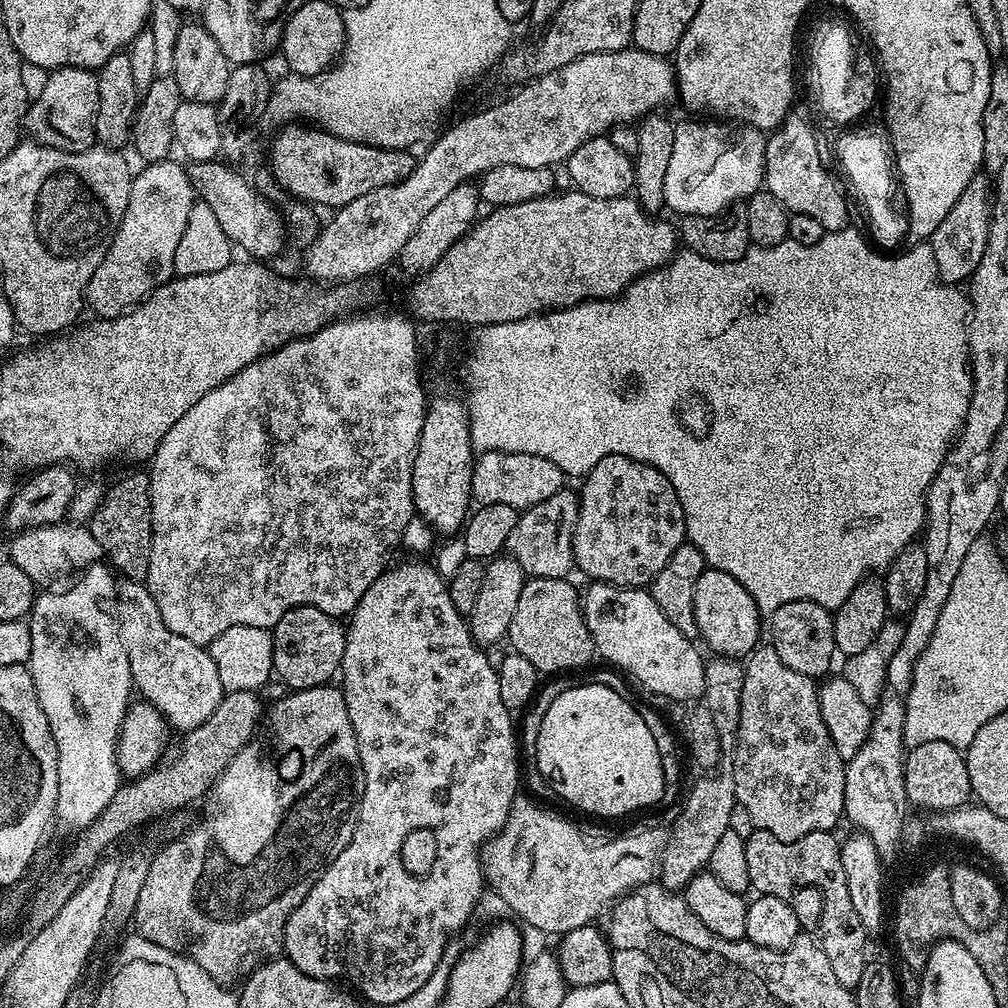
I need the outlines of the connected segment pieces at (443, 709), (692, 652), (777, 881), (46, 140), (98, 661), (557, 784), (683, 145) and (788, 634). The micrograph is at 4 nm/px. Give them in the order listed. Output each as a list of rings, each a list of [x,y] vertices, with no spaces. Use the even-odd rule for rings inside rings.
[[[431,563],[400,564],[397,568],[389,567],[362,594],[358,606],[350,614],[344,633],[344,653],[338,673],[339,679],[344,679],[342,691],[346,698],[346,710],[350,710],[350,722],[354,726],[354,734],[358,742],[358,754],[364,771],[364,793],[356,813],[354,834],[348,845],[326,866],[326,870],[314,882],[310,894],[302,898],[302,902],[290,914],[284,927],[283,955],[302,970],[302,974],[313,976],[319,980],[343,982],[351,986],[365,1001],[372,1004],[391,1006],[408,998],[434,974],[434,970],[445,959],[444,947],[448,944],[452,932],[456,932],[472,916],[476,903],[480,900],[484,888],[486,892],[486,877],[484,865],[480,862],[480,853],[485,844],[502,830],[506,818],[510,814],[510,806],[515,802],[520,784],[520,748],[516,745],[516,728],[512,725],[513,713],[502,702],[502,694],[498,690],[498,674],[494,666],[487,661],[487,651],[472,638],[472,629],[466,616],[459,612],[451,601],[449,585],[441,579]],[[420,827],[428,827],[436,832],[437,857],[430,870],[419,876],[406,870],[400,851],[402,842],[411,831]]]
[[[592,582],[588,589],[582,592],[582,607],[584,621],[592,635],[596,652],[604,660],[609,660],[613,669],[633,676],[644,688],[649,688],[656,696],[665,696],[668,700],[688,700],[696,702],[703,697],[706,678],[704,677],[705,657],[700,657],[700,652],[693,641],[678,630],[678,626],[670,623],[670,618],[658,610],[658,602],[654,602],[651,591],[644,588],[617,588],[615,584],[602,584]]]
[[[753,831],[753,836],[746,839],[746,866],[750,870],[750,882],[757,893],[766,896],[777,896],[783,900],[791,901],[796,888],[817,888],[824,899],[824,909],[820,912],[820,936],[818,943],[820,949],[830,961],[830,967],[834,970],[838,982],[842,986],[855,990],[858,981],[862,979],[862,970],[870,963],[870,956],[864,947],[868,944],[869,933],[862,926],[862,918],[854,911],[854,905],[850,902],[850,890],[846,890],[846,870],[842,870],[842,858],[840,857],[841,841],[835,840],[832,832],[815,832],[806,834],[794,842],[782,842],[774,838],[769,832]]]
[[[58,68],[49,71],[42,94],[31,101],[24,116],[27,135],[38,144],[67,152],[81,152],[96,144],[97,73],[87,68]]]
[[[97,562],[89,564],[87,568],[79,573],[78,579],[80,584],[76,584],[73,588],[68,588],[65,592],[48,592],[52,590],[44,590],[44,592],[35,597],[32,601],[32,610],[28,613],[26,619],[30,626],[30,658],[27,662],[27,669],[34,678],[34,690],[38,694],[38,702],[42,714],[46,714],[46,722],[50,726],[50,734],[56,743],[58,750],[58,798],[56,799],[56,816],[64,819],[64,824],[73,830],[83,830],[90,826],[96,818],[98,818],[111,798],[114,797],[115,791],[118,790],[122,783],[122,773],[119,764],[116,762],[116,739],[120,737],[120,727],[124,721],[124,715],[129,710],[130,701],[134,696],[134,685],[132,682],[132,671],[130,670],[130,662],[126,658],[126,646],[122,646],[122,638],[120,637],[120,625],[117,617],[111,611],[104,609],[103,600],[109,599],[110,593],[117,587],[118,580],[114,575],[113,569],[107,563]]]
[[[585,682],[585,684],[577,683],[570,690],[566,690],[562,694],[558,694],[558,698],[554,698],[554,702],[550,702],[548,708],[543,709],[540,720],[540,729],[536,732],[536,768],[540,771],[540,776],[544,780],[548,780],[548,784],[565,800],[568,804],[573,804],[576,808],[581,808],[584,812],[589,812],[592,816],[628,816],[631,812],[636,812],[639,808],[648,808],[651,804],[656,804],[664,796],[664,787],[666,781],[664,771],[662,770],[662,758],[658,750],[658,742],[654,738],[654,734],[650,734],[650,726],[646,726],[646,722],[642,718],[642,714],[637,705],[632,705],[626,697],[620,692],[615,692],[615,687],[606,684],[593,684]]]
[[[688,118],[685,124],[677,123],[675,125],[676,133],[674,134],[674,154],[670,154],[670,166],[666,166],[666,178],[664,179],[664,203],[670,209],[673,208],[676,214],[680,216],[709,216],[718,214],[732,207],[737,202],[747,201],[749,196],[755,192],[761,191],[764,184],[764,159],[766,158],[766,142],[768,136],[759,128],[751,128],[749,124],[732,123],[732,122],[708,122],[712,124],[703,124],[703,119]]]
[[[802,598],[798,602],[786,602],[786,606],[778,606],[778,610],[770,613],[770,620],[771,646],[778,650],[778,658],[782,658],[790,670],[798,670],[798,674],[813,678],[827,677],[833,671],[832,659],[837,659],[838,653],[834,640],[833,613],[829,609],[818,606],[813,600]]]

